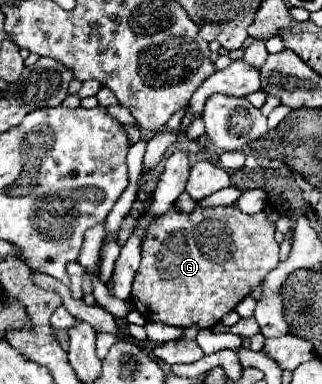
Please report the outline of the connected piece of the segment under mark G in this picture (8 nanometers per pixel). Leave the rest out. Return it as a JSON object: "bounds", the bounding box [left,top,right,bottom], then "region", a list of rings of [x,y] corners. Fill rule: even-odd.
{"bounds":[132,204,278,328],"region":[[[198,204],[194,206],[192,212],[184,214],[184,212],[178,212],[176,208],[170,208],[166,210],[162,216],[154,218],[148,226],[148,232],[146,232],[146,238],[142,240],[142,262],[140,262],[140,268],[138,268],[138,274],[134,278],[134,286],[132,286],[132,304],[136,306],[136,310],[144,316],[146,322],[162,322],[162,324],[170,324],[170,326],[178,326],[178,328],[212,328],[216,326],[224,314],[228,314],[230,310],[236,308],[236,304],[260,282],[264,280],[264,276],[274,270],[278,266],[278,244],[274,242],[274,228],[268,224],[268,218],[264,212],[258,212],[258,214],[244,214],[240,212],[236,206],[218,206],[218,208],[200,208]]]}

